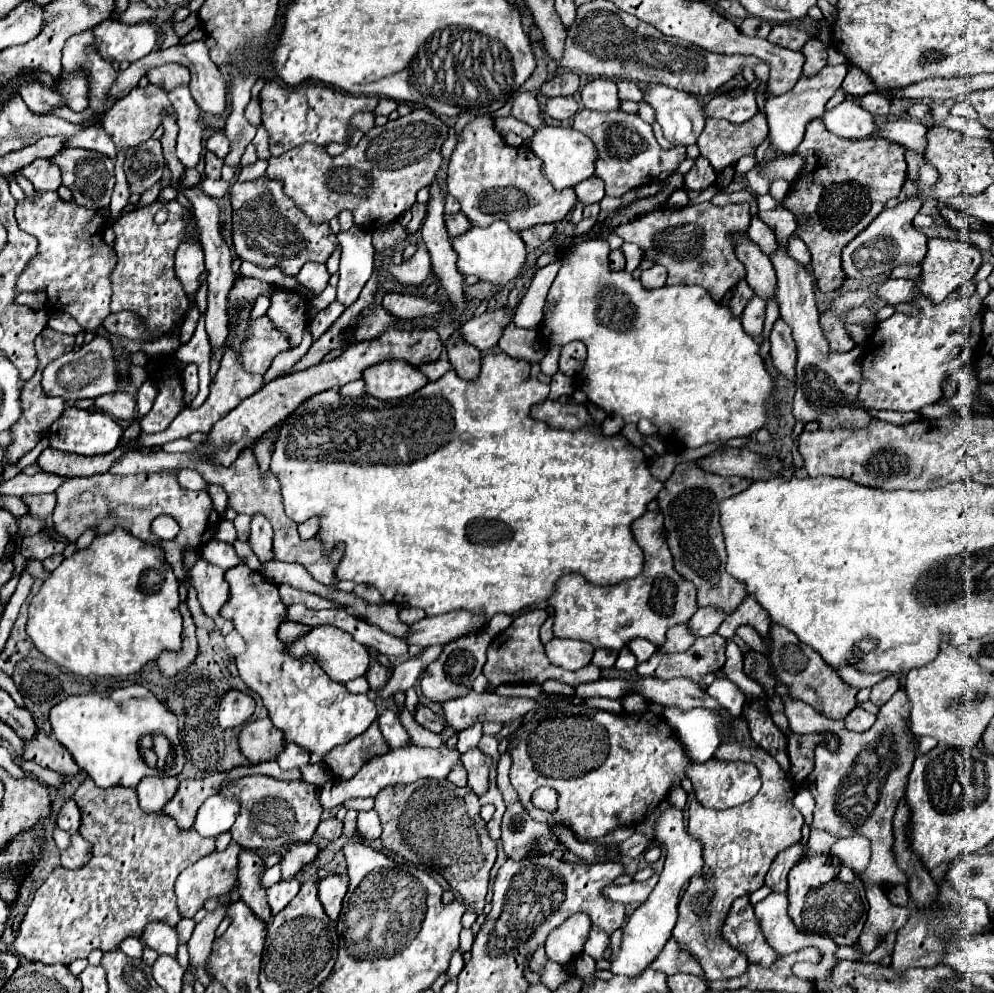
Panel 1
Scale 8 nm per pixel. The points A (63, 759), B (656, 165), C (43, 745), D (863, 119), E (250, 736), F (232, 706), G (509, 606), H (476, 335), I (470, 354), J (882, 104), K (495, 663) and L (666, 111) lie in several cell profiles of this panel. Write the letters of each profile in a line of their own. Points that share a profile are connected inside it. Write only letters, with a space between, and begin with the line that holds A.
A C
B
D
E
F
G
H
I
J
K
L

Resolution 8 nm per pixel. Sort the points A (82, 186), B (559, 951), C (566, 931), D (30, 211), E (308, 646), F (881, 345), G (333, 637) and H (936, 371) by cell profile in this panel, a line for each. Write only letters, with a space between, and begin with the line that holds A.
A
B C
D
E G
F H

